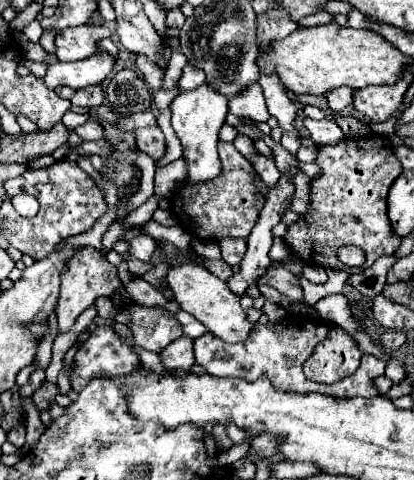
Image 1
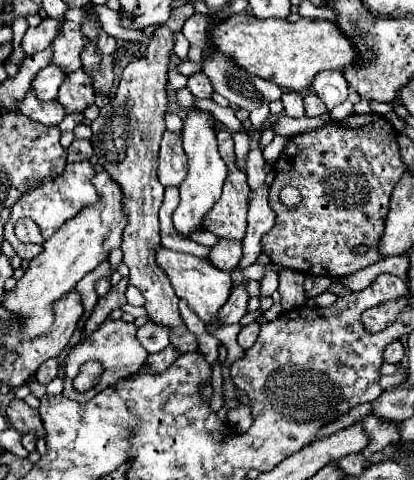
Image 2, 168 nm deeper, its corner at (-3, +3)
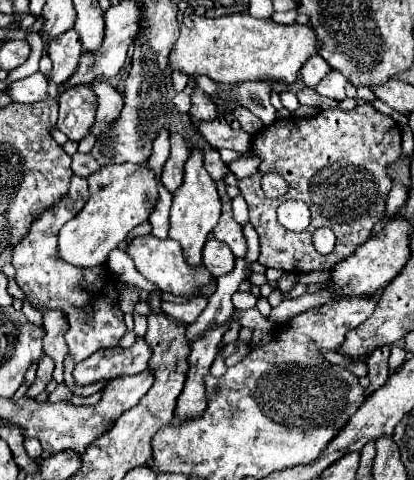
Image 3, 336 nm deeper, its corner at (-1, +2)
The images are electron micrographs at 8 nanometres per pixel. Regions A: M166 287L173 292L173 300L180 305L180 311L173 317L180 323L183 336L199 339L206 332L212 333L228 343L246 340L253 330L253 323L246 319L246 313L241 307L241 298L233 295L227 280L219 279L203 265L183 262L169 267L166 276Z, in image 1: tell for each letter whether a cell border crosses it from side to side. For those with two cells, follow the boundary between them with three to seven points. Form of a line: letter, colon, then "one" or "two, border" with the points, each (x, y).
A: two, border (180, 310), (185, 310), (192, 314), (207, 331)

